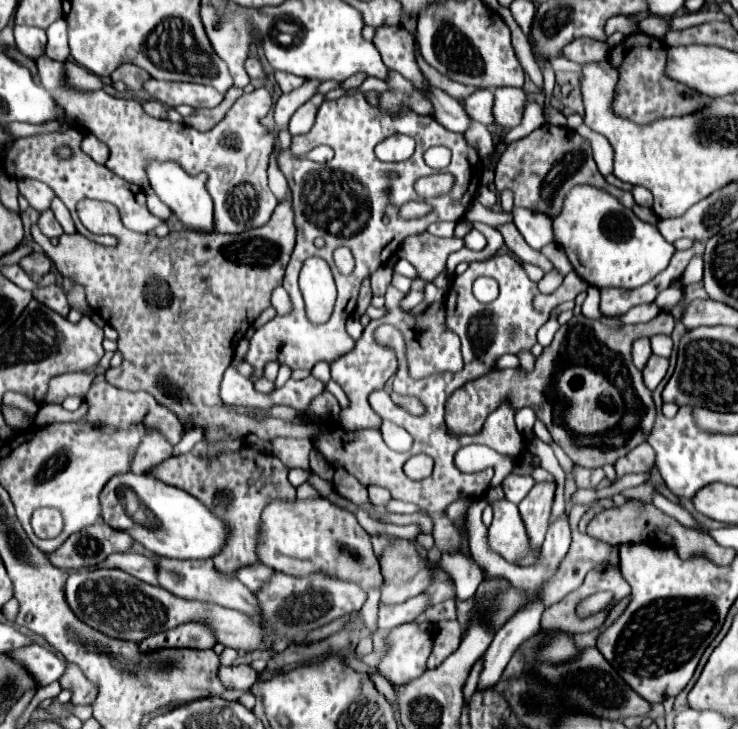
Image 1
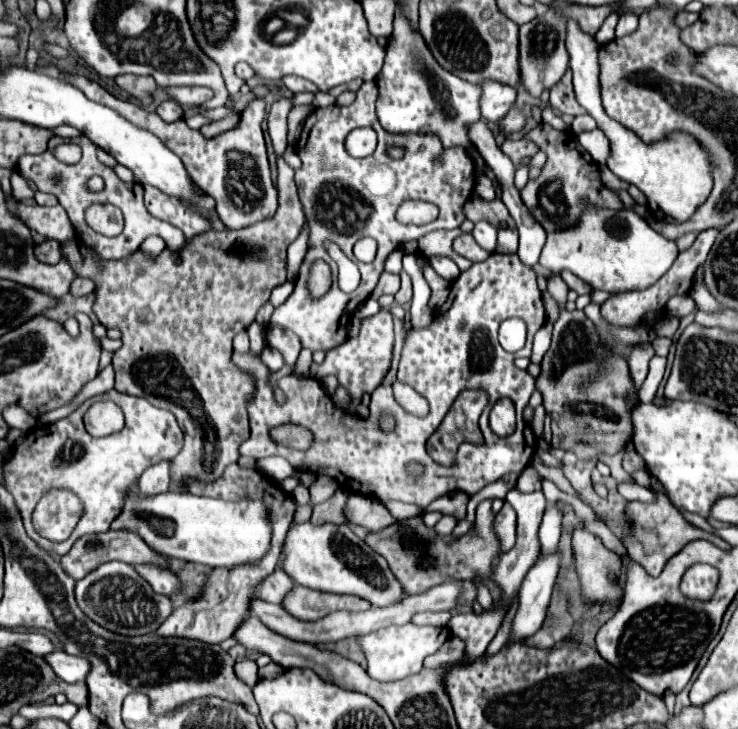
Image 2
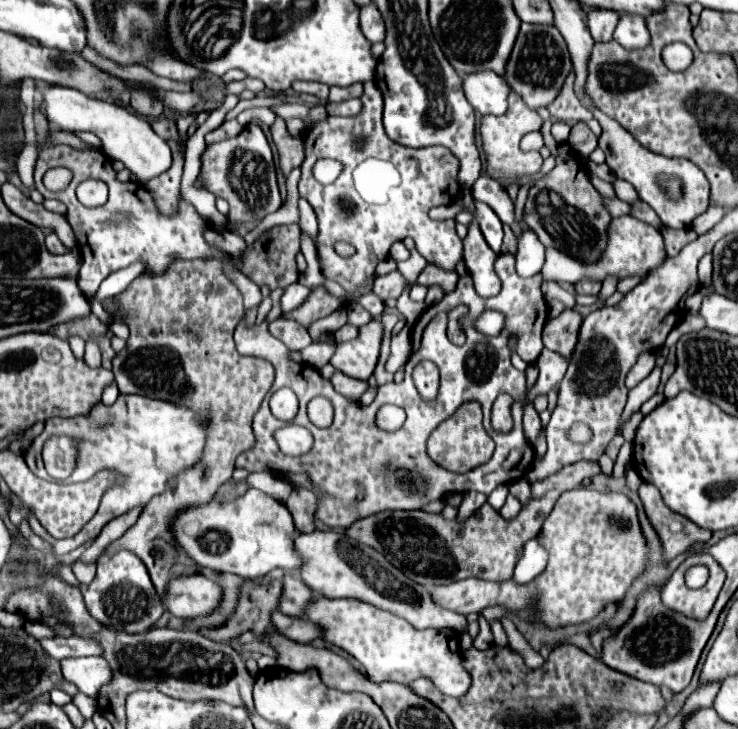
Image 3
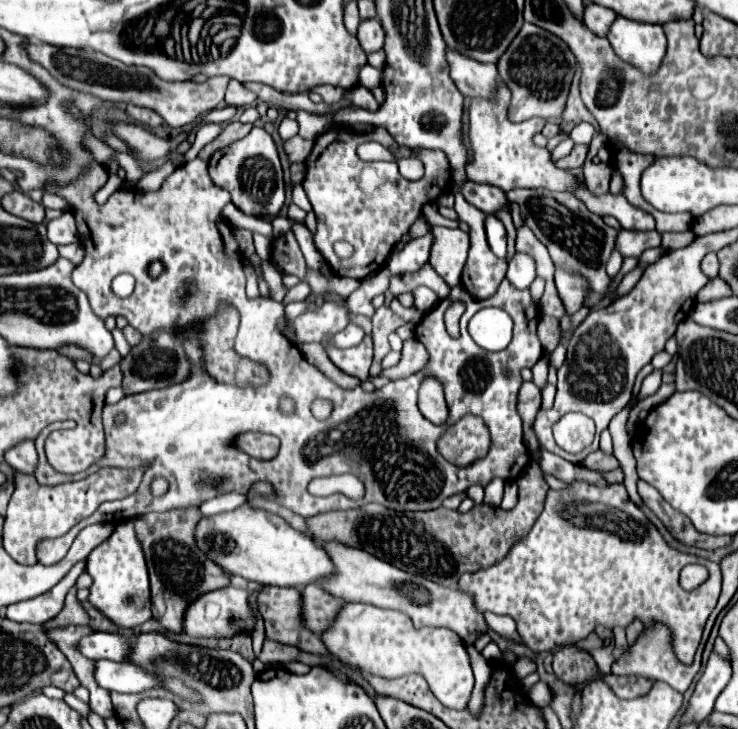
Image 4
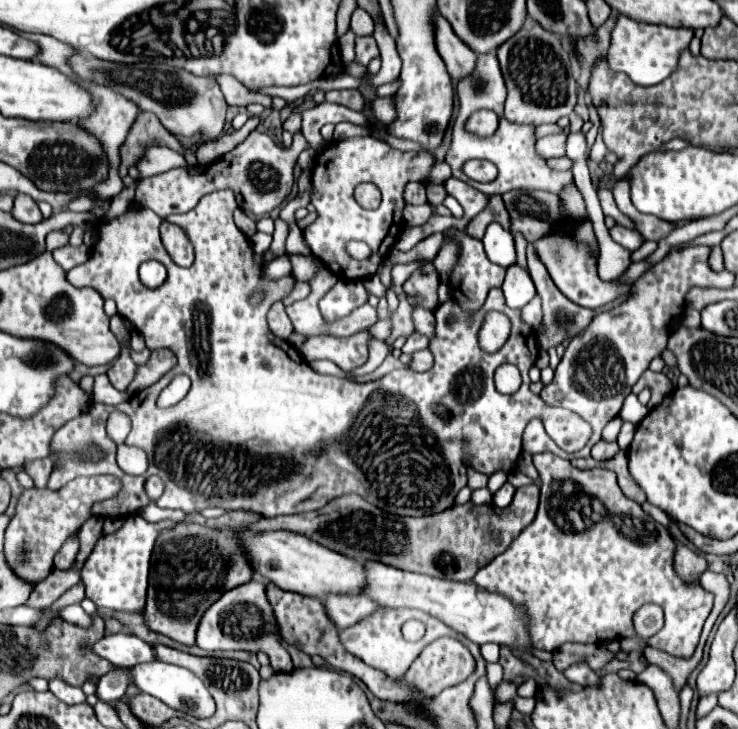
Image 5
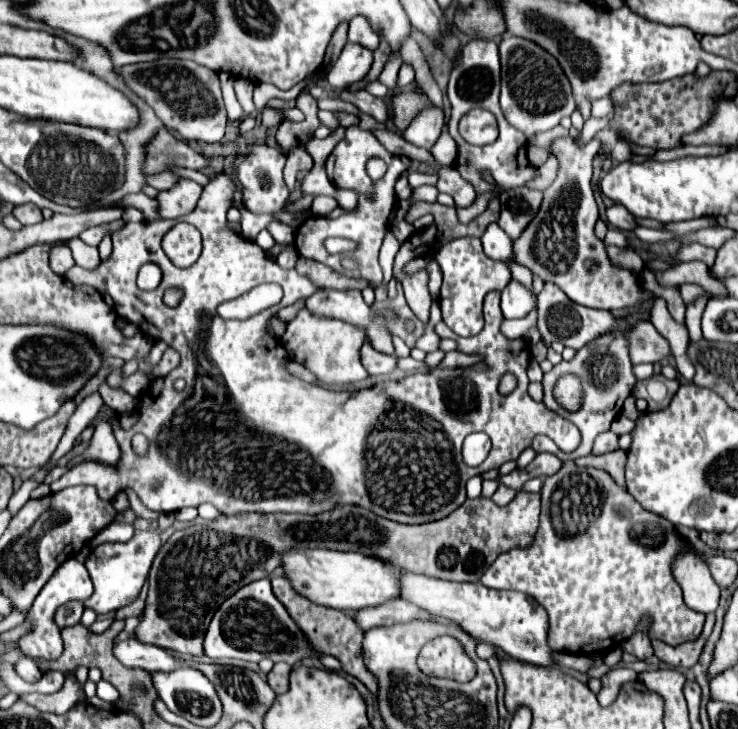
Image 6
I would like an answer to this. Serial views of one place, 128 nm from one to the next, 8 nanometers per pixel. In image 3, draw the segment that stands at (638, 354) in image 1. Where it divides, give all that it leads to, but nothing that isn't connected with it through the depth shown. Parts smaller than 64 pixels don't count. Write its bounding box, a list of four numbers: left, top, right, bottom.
[622,352,656,442]

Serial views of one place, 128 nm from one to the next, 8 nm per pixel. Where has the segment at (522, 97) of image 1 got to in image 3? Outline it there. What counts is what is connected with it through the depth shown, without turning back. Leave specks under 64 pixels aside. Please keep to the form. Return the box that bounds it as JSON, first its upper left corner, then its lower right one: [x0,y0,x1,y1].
[464,70,510,116]

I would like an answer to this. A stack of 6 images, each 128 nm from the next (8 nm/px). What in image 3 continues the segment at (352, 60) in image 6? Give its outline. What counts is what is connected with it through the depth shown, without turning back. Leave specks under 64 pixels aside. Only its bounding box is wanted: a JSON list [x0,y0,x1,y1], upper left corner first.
[360,2,386,42]

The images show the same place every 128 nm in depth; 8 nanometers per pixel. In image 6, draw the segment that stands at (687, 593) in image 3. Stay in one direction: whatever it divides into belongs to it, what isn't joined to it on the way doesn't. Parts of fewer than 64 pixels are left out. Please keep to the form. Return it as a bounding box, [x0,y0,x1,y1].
[480,460,704,654]

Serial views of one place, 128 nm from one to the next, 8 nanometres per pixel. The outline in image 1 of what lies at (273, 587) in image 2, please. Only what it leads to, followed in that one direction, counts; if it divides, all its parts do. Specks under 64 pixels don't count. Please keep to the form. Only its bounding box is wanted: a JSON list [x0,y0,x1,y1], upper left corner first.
[236,564,272,592]

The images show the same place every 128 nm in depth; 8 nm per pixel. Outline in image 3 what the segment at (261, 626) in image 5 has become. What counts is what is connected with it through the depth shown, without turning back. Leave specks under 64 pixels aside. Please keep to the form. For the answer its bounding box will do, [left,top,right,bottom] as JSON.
[162,574,220,618]

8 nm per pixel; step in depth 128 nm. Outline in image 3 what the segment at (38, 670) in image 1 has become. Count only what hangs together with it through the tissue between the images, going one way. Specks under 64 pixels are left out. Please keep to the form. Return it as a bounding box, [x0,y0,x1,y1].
[60,656,112,698]

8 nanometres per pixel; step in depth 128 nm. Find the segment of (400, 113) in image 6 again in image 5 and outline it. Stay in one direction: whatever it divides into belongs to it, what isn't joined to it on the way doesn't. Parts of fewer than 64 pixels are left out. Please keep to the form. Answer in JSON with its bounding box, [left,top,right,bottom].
[368,98,394,124]

